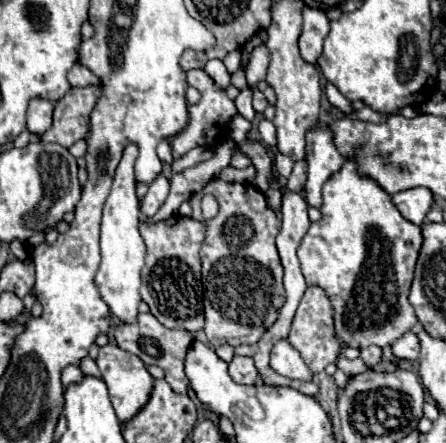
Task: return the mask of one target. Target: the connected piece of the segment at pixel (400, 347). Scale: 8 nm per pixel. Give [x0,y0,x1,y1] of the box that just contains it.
[392,332,420,360]

